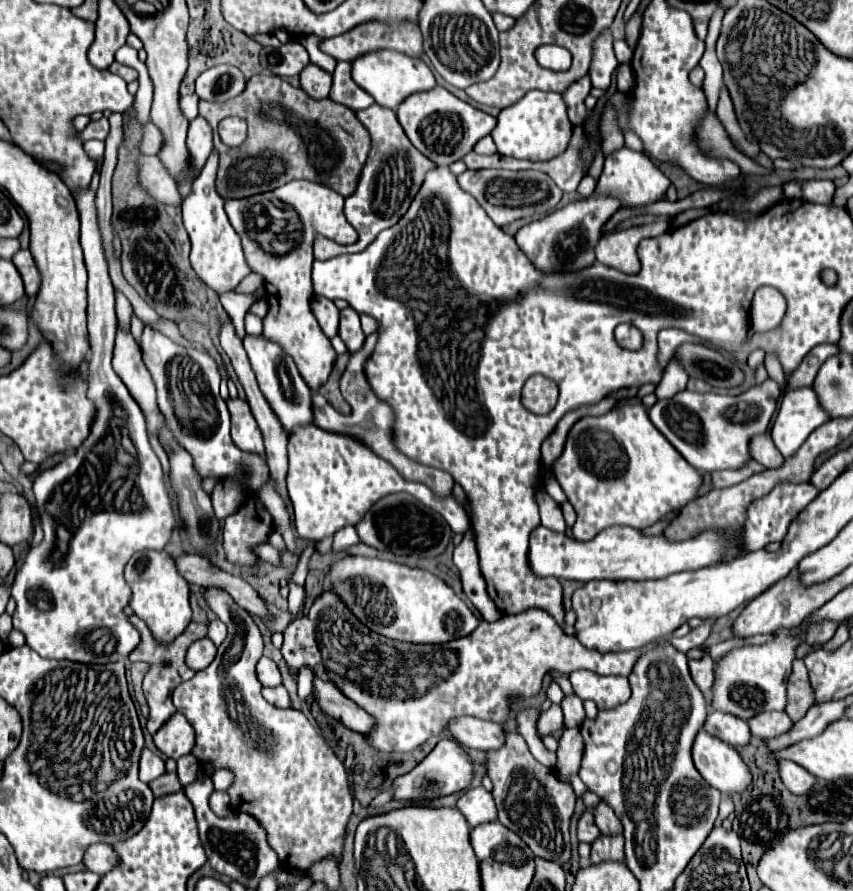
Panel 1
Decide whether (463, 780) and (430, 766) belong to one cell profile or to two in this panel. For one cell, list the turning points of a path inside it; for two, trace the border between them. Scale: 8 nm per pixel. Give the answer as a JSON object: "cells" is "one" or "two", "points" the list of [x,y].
{"cells":"one","points":[[447,767]]}

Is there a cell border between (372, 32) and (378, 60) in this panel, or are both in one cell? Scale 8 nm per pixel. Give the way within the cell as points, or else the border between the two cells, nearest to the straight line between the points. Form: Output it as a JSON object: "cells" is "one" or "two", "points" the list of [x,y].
{"cells":"two","points":[[351,62],[367,53],[380,50],[399,51],[399,53],[409,54],[414,58],[421,58]]}

